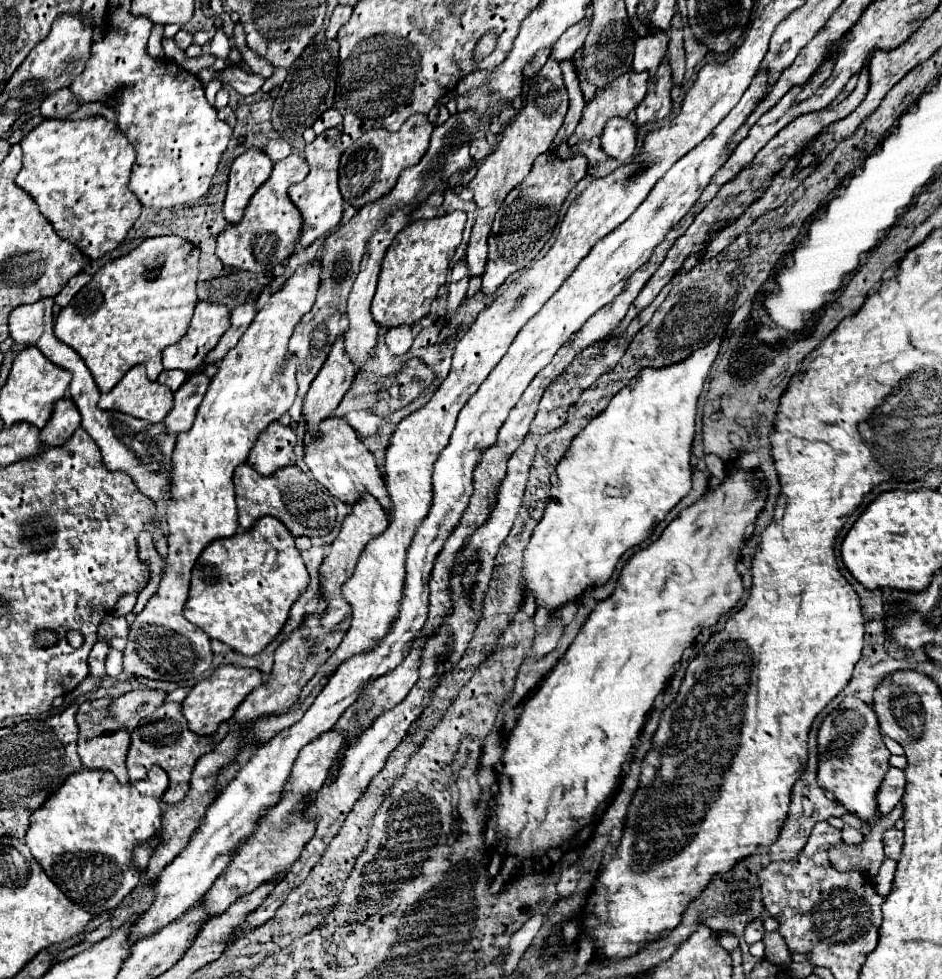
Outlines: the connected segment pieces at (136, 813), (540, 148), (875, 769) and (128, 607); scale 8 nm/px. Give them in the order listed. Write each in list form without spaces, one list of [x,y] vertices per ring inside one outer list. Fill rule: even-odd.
[[[154,765],[154,767],[148,771],[146,779],[140,779],[140,781],[136,781],[136,783],[126,783],[126,785],[120,785],[120,783],[114,779],[114,775],[110,775],[108,771],[82,769],[82,771],[78,771],[78,775],[70,775],[70,779],[66,779],[66,783],[64,783],[38,811],[34,811],[34,815],[30,817],[30,829],[28,829],[26,837],[24,837],[24,841],[26,841],[26,845],[30,847],[34,859],[42,865],[44,873],[58,885],[58,889],[60,889],[72,903],[76,903],[78,907],[82,907],[82,909],[88,911],[90,915],[102,915],[102,913],[106,913],[106,911],[116,909],[116,907],[120,905],[120,901],[138,885],[140,877],[138,877],[138,871],[136,871],[134,861],[132,861],[132,851],[134,851],[136,845],[144,845],[146,841],[150,841],[150,837],[158,831],[158,823],[162,823],[162,801],[160,801],[160,799],[162,799],[166,787],[168,787],[168,775],[166,775],[166,771],[164,771],[162,767],[158,767],[158,765]]]
[[[548,59],[548,63],[534,77],[526,79],[526,85],[528,85],[528,91],[526,91],[528,105],[524,105],[522,111],[518,113],[518,117],[504,129],[502,139],[498,141],[494,151],[484,159],[484,163],[478,167],[476,177],[468,183],[468,187],[474,191],[474,203],[478,207],[476,223],[472,227],[472,235],[470,235],[470,241],[466,247],[466,255],[464,255],[470,275],[484,273],[486,251],[488,251],[486,239],[490,235],[490,227],[492,227],[498,207],[502,205],[508,191],[514,189],[514,185],[522,183],[522,179],[526,179],[526,175],[532,169],[534,159],[552,147],[552,141],[554,141],[558,129],[562,127],[564,115],[568,109],[568,93],[566,93],[564,81],[562,81],[562,71],[560,71],[558,61]]]
[[[846,697],[840,707],[826,715],[818,729],[818,785],[830,791],[844,809],[860,821],[878,817],[878,789],[890,769],[890,751],[882,743],[874,709],[856,697]]]
[[[124,595],[120,599],[120,603],[118,603],[118,607],[114,609],[114,613],[116,615],[126,615],[126,613],[130,613],[134,609],[134,605],[136,605],[136,595]]]

